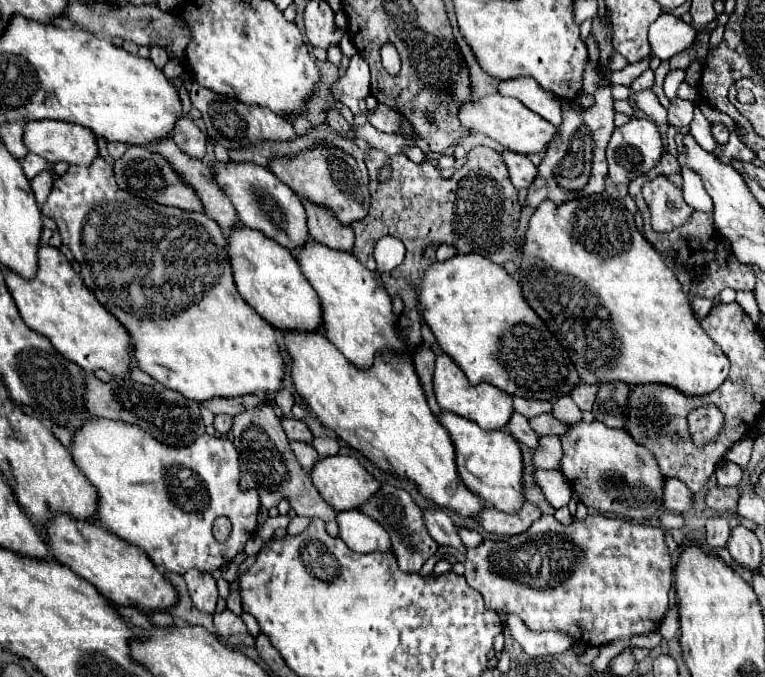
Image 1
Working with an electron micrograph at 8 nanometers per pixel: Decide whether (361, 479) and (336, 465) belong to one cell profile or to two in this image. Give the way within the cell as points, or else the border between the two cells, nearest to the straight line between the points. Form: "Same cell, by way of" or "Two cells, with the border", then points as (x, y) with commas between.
Same cell, by way of (361, 474)

